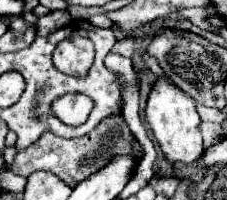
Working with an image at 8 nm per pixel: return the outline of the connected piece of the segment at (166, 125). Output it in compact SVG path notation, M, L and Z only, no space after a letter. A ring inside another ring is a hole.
M158 79L152 87L152 93L148 97L146 105L146 121L150 123L150 129L154 131L154 137L170 163L194 163L204 153L202 135L200 135L200 117L196 113L196 101L182 93L176 85L168 83L166 79Z

